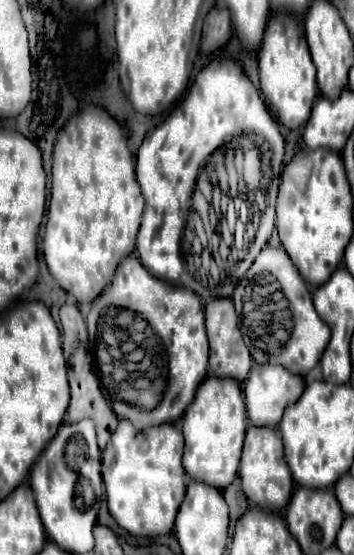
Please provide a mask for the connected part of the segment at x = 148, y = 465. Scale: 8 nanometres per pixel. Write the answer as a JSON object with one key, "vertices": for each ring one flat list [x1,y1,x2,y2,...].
{"vertices":[[122,419,118,429,112,433,110,443,102,451,102,479,106,489,108,511,116,519,116,523,134,537,158,537,168,535,174,529,174,519,180,509,182,497,186,493,186,473,182,467,182,449,184,437,182,431,174,425,158,425,148,427,138,433,132,431,132,423]]}

